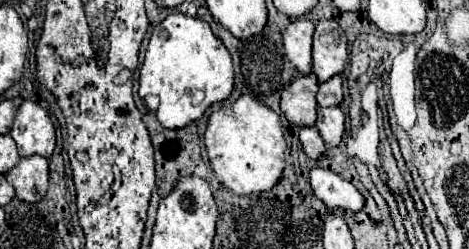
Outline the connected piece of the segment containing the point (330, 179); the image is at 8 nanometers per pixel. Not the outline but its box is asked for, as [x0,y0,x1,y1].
[310,167,364,213]

